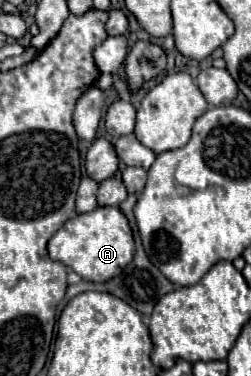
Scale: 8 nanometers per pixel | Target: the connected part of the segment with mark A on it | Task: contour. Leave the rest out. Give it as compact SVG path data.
M118 206L96 208L94 212L78 214L48 240L48 256L66 264L88 282L106 282L118 276L132 262L134 238L130 224Z

